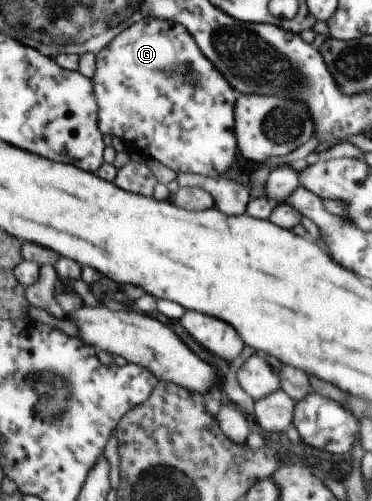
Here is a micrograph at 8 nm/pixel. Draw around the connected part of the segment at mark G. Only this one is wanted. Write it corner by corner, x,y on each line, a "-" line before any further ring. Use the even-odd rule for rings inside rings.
143,18
137,26
129,26
94,54
91,79
99,132
121,138
128,151
157,160
175,174
195,173
217,178
233,164
237,152
237,141
233,136
235,92
181,23

